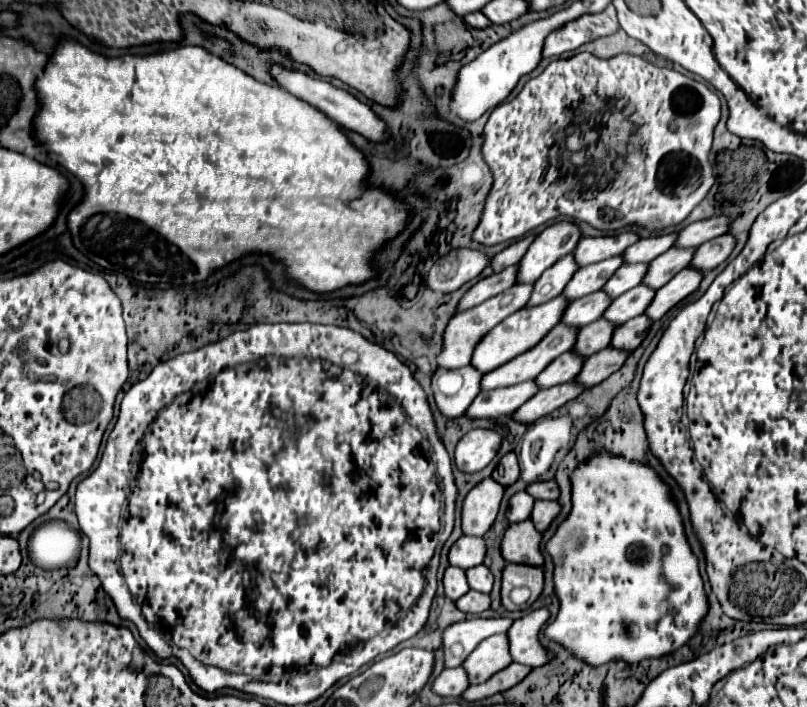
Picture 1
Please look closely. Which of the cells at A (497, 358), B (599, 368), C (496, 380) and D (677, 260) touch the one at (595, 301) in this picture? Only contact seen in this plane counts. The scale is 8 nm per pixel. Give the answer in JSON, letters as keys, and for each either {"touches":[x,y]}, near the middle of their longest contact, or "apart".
{"A":{"touches":[565,311]},"B":"apart","C":{"touches":[570,324]},"D":"apart"}

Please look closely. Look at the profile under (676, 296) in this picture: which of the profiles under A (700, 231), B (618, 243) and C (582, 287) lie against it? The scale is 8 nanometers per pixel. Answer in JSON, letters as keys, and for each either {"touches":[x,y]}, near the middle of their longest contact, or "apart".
{"A":"apart","B":"apart","C":"apart"}

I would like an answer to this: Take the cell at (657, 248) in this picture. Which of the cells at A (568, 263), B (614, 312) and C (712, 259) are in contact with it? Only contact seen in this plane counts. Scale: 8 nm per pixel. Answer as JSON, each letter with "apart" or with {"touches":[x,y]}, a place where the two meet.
{"A":"apart","B":"apart","C":"apart"}

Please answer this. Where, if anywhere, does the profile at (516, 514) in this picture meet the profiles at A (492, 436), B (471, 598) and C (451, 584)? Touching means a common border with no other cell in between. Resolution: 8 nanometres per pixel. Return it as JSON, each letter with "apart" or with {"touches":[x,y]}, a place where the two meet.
{"A":"apart","B":"apart","C":"apart"}

